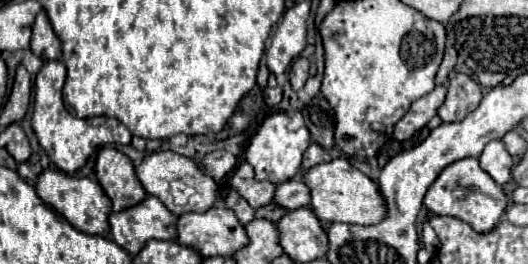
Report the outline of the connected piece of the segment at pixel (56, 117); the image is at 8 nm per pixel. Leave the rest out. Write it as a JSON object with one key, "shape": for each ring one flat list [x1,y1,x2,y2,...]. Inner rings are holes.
{"shape":[[49,60,41,66,35,78,35,102,33,102,33,130,39,138,39,144,51,158,55,166,63,172,79,170,87,158,105,144,131,144,131,132,117,120,109,116,95,116,89,120,75,118,67,112,61,96,61,88,65,82,65,64,61,60]]}

